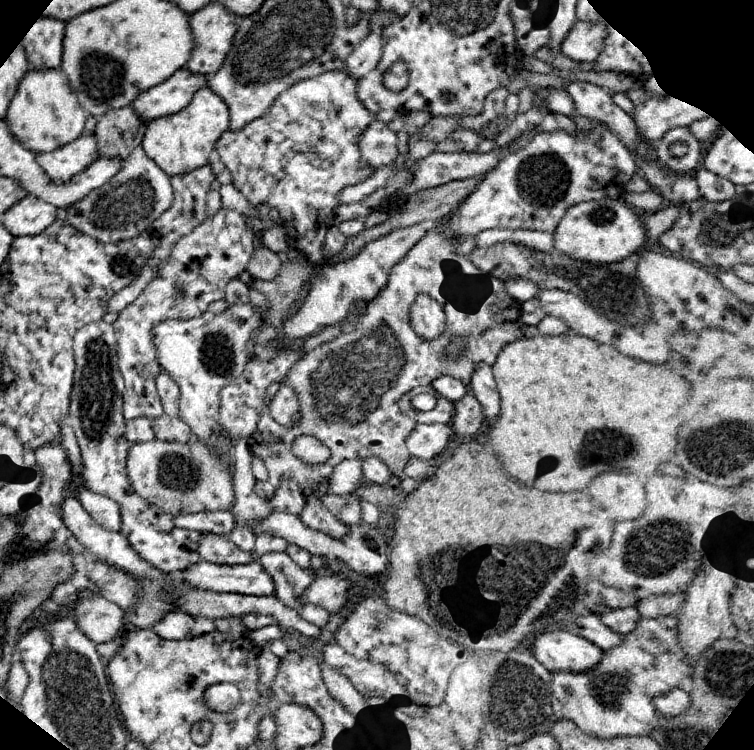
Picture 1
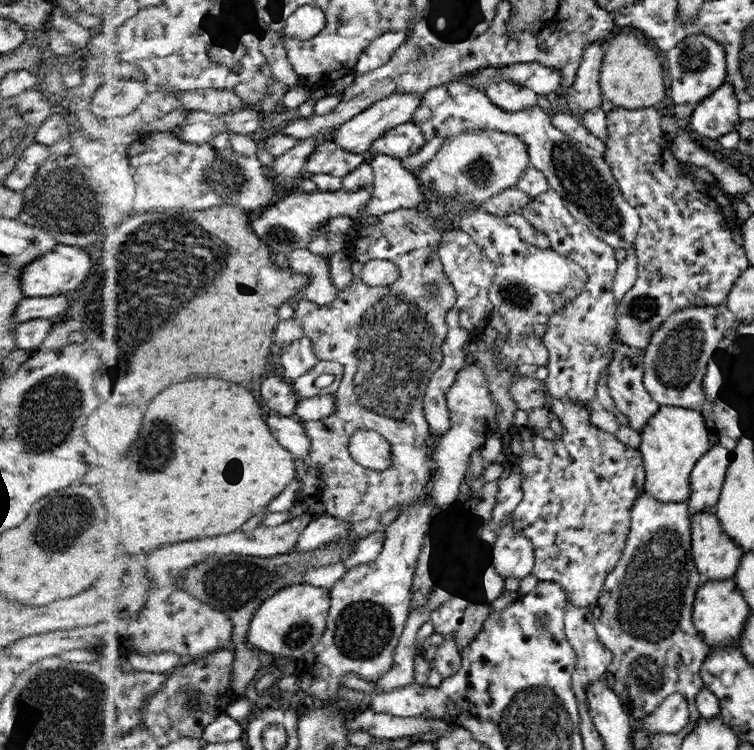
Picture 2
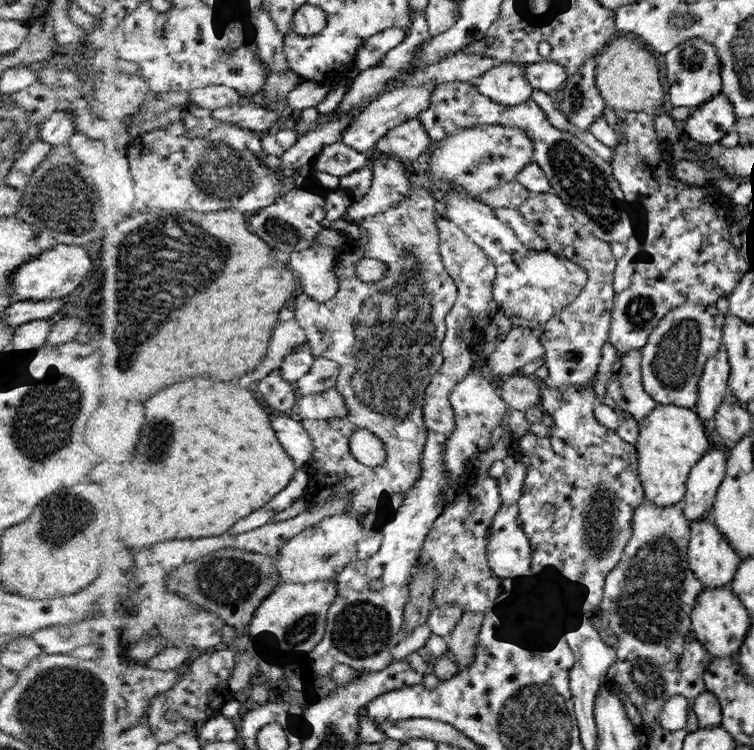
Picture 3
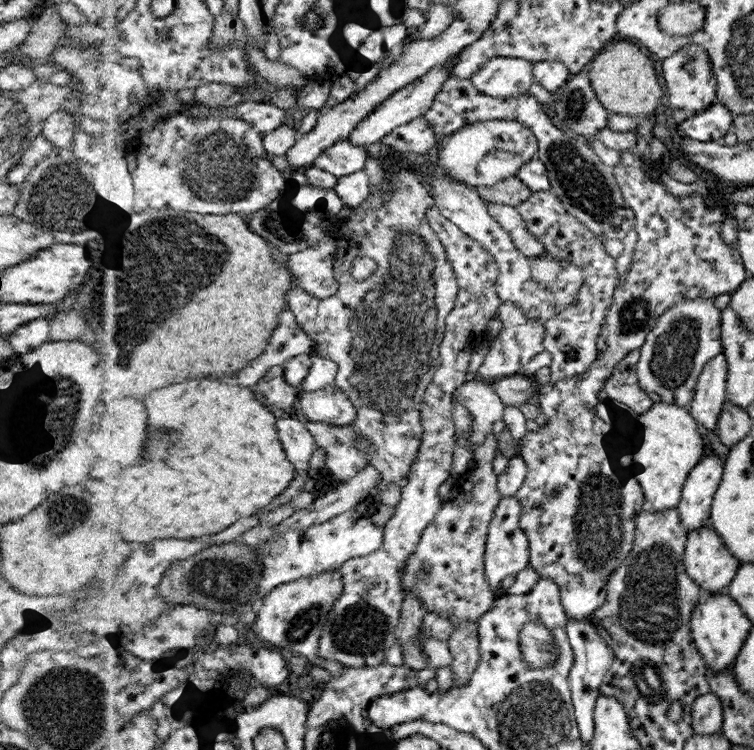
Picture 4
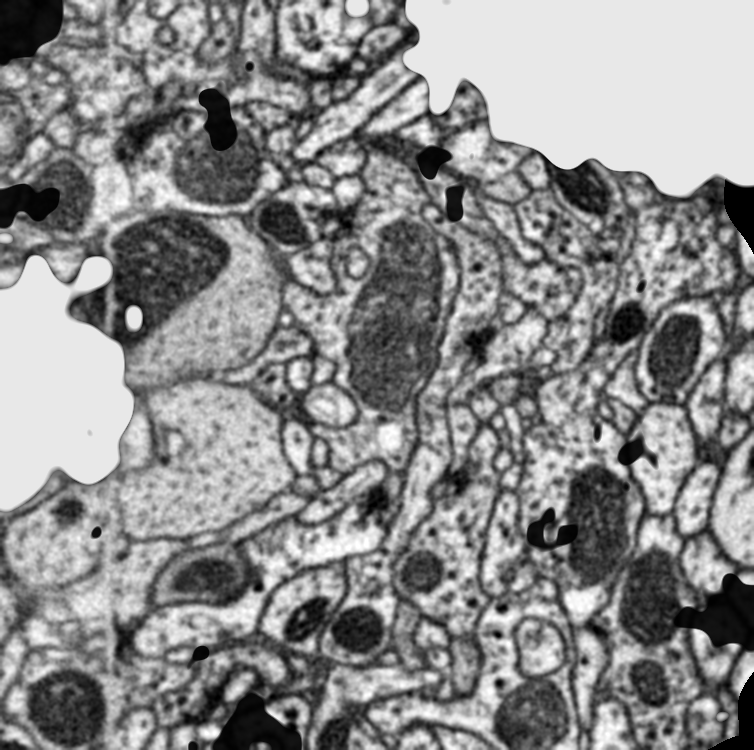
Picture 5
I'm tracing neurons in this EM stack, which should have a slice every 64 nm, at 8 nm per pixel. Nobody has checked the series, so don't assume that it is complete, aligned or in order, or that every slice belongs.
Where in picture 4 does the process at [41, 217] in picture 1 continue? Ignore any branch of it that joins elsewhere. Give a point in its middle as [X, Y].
[749, 301]

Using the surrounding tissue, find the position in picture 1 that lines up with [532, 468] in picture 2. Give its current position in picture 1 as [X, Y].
[311, 207]

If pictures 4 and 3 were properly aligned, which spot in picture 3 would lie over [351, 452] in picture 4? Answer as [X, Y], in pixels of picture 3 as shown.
[351, 452]

